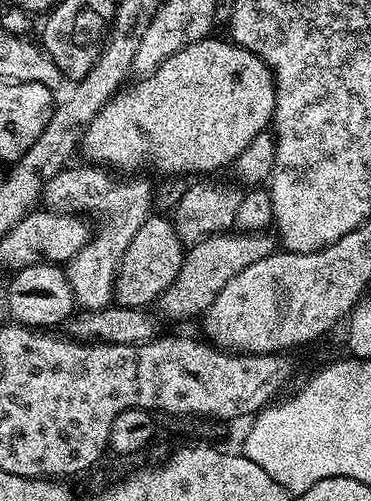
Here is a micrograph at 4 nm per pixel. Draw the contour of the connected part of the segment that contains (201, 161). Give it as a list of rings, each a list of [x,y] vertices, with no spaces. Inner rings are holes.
[[[215,39],[198,40],[177,50],[177,54],[165,58],[157,70],[136,79],[136,84],[132,83],[126,90],[116,92],[83,132],[81,152],[91,159],[88,161],[123,174],[139,174],[142,168],[152,168],[167,176],[179,176],[182,172],[215,174],[211,172],[226,164],[227,167],[234,165],[245,146],[249,146],[257,134],[268,131],[272,123],[275,79],[271,68],[260,56],[230,39]]]

